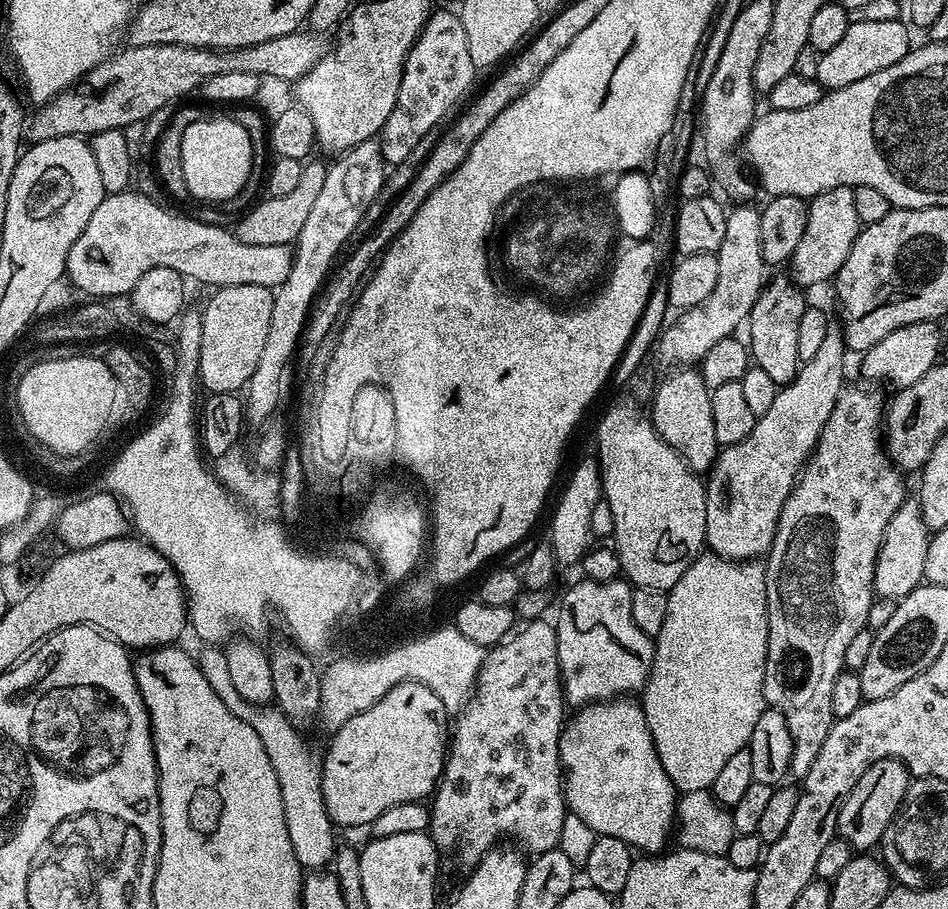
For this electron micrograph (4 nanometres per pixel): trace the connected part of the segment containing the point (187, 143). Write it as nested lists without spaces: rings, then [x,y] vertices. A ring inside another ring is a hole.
[[[197,118],[193,124],[186,126],[186,130],[182,134],[180,165],[182,166],[182,174],[184,175],[184,186],[189,197],[191,195],[197,196],[200,200],[232,200],[247,186],[248,175],[254,172],[254,153],[250,146],[250,134],[246,134],[246,130],[234,118],[228,118],[228,120],[204,120],[204,118]]]

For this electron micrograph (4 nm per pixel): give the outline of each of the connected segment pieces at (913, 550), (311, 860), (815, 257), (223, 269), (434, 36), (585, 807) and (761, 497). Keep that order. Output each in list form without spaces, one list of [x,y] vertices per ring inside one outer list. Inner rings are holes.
[[[912,498],[905,499],[903,506],[894,514],[894,518],[890,518],[884,531],[882,546],[878,550],[872,586],[879,599],[899,602],[909,596],[915,588],[920,587],[924,580],[929,539],[930,529],[922,518],[919,503]]]
[[[226,678],[221,679],[221,684],[217,683],[215,689],[222,702],[226,702],[226,706],[230,706],[230,710],[238,714],[238,718],[254,726],[254,734],[262,738],[266,758],[270,758],[270,766],[274,766],[274,774],[278,778],[278,790],[282,794],[282,814],[286,814],[286,831],[290,833],[290,846],[294,846],[294,858],[298,858],[300,867],[305,870],[327,869],[336,853],[338,839],[336,840],[337,829],[330,814],[326,814],[326,802],[322,798],[321,757],[312,753],[311,746],[300,733],[303,731],[279,708],[247,704]]]
[[[831,188],[811,197],[808,200],[806,234],[802,234],[798,250],[794,250],[790,261],[791,279],[801,286],[824,284],[827,280],[829,283],[838,270],[842,270],[842,262],[846,262],[861,227],[851,188]]]
[[[125,190],[105,195],[104,201],[90,214],[90,222],[86,222],[86,230],[78,234],[74,246],[70,246],[68,255],[67,279],[72,279],[76,288],[81,288],[88,298],[107,298],[110,296],[128,296],[138,278],[146,274],[146,270],[154,270],[158,266],[166,266],[170,270],[178,270],[178,274],[189,281],[197,280],[200,284],[212,284],[213,289],[230,286],[266,286],[279,288],[286,278],[290,278],[292,266],[292,244],[282,246],[250,246],[243,244],[235,231],[219,228],[216,224],[203,224],[200,220],[191,220],[188,216],[179,216],[160,204],[155,204],[148,196],[140,192]]]
[[[433,11],[408,52],[402,70],[396,109],[390,114],[390,118],[386,118],[384,127],[378,133],[380,155],[383,156],[385,165],[397,166],[410,158],[423,135],[429,134],[437,127],[441,123],[439,120],[464,95],[467,97],[473,91],[472,83],[475,82],[476,76],[478,70],[470,58],[466,30],[462,30],[459,15],[455,11]]]
[[[609,698],[583,705],[577,712],[560,734],[560,766],[569,813],[582,818],[597,836],[622,838],[640,854],[663,853],[674,832],[678,793],[662,770],[641,701]]]
[[[829,327],[826,339],[814,354],[814,358],[803,361],[798,374],[789,384],[777,391],[774,402],[766,414],[758,417],[754,430],[742,438],[742,442],[721,447],[716,463],[710,469],[706,480],[706,530],[704,538],[707,547],[715,555],[725,560],[752,562],[757,558],[767,557],[770,546],[774,542],[776,523],[782,514],[782,506],[786,506],[786,498],[796,485],[796,479],[808,459],[816,450],[816,443],[838,402],[840,393],[846,387],[844,381],[844,334],[839,327]]]

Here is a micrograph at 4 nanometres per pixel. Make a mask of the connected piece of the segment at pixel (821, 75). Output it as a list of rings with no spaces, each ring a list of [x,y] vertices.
[[[853,19],[846,35],[830,51],[820,53],[816,81],[821,89],[835,90],[850,86],[850,82],[859,82],[861,78],[870,78],[870,74],[878,74],[878,70],[886,70],[886,66],[894,66],[894,62],[898,62],[910,50],[908,32],[909,25],[903,19],[890,22],[862,22]]]

